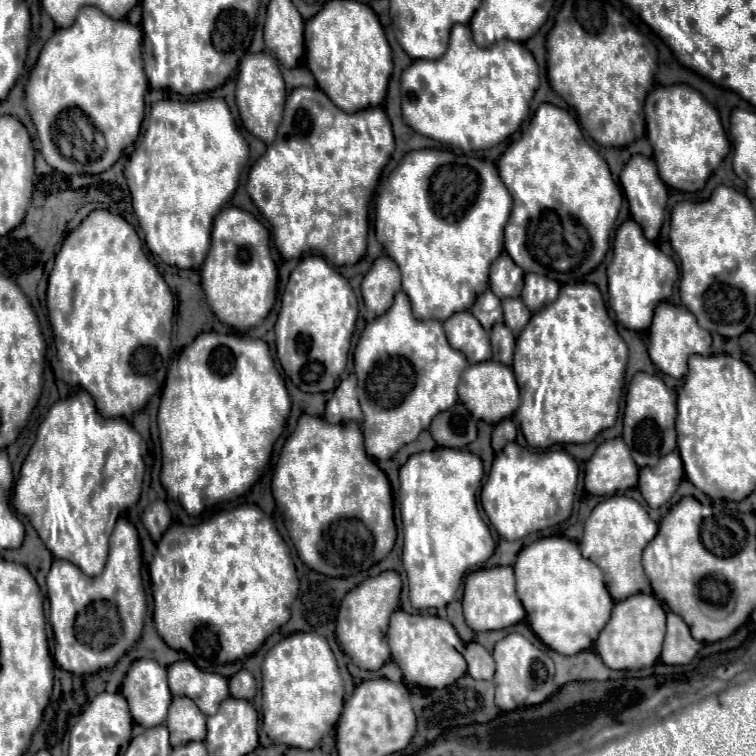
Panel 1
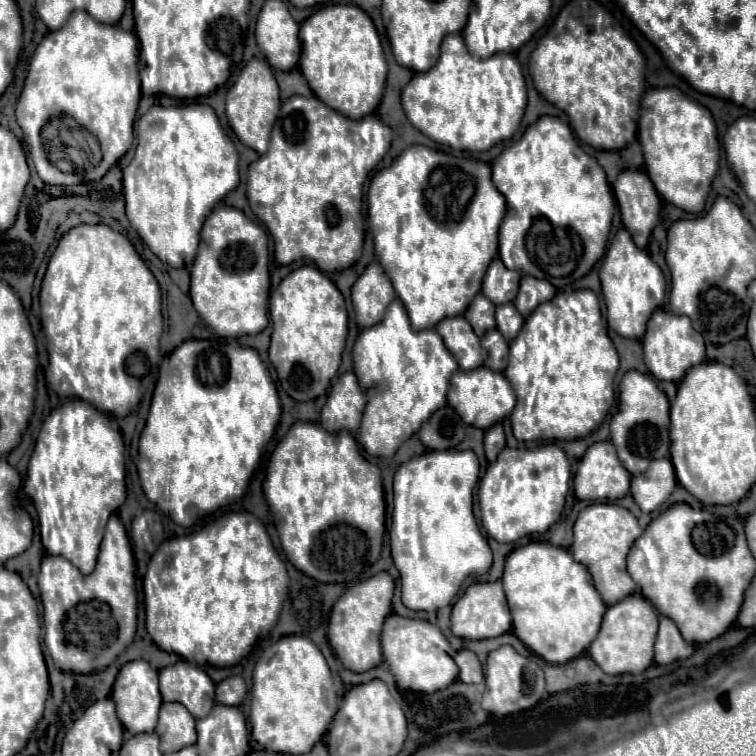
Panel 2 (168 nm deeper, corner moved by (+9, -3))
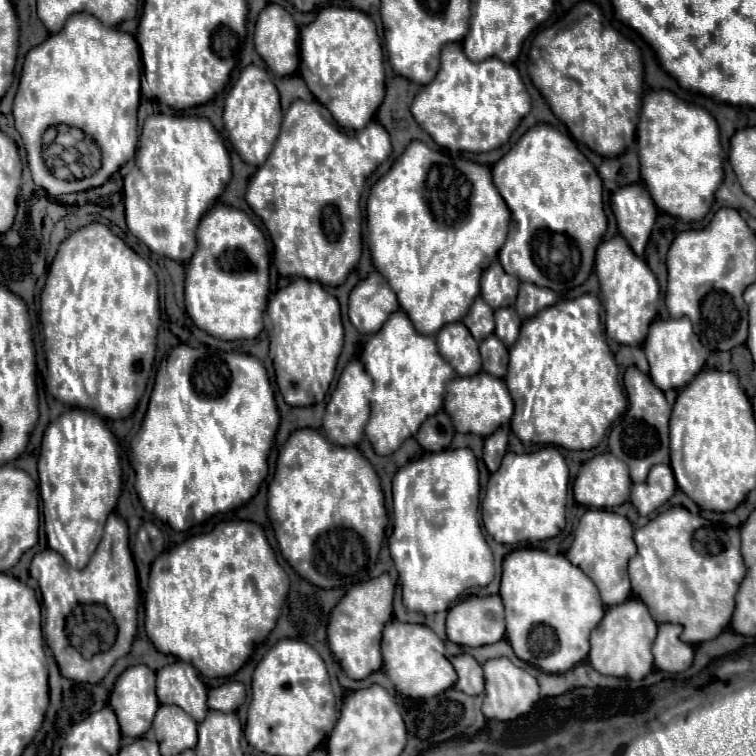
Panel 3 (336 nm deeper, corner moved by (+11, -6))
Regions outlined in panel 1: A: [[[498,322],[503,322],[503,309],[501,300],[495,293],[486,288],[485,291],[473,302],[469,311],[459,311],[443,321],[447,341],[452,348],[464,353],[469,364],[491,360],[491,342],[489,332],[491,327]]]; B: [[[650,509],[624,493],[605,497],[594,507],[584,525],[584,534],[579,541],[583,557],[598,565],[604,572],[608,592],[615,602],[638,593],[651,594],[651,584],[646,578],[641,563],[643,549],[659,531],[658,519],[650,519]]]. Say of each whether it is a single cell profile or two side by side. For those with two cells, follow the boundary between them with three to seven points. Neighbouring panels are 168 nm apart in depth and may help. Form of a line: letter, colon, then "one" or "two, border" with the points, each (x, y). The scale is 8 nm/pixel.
A: two, border (469, 309), (481, 326), (488, 332)
B: one

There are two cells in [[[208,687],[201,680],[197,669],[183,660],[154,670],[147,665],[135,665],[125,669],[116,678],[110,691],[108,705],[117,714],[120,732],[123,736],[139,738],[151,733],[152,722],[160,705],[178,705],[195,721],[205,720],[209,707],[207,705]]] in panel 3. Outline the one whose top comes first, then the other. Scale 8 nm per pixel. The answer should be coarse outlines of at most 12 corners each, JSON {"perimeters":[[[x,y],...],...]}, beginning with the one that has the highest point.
{"perimeters":[[[183,660],[156,670],[160,705],[205,720],[208,687]],[[125,669],[108,705],[123,736],[151,733],[160,703],[156,670]]]}

